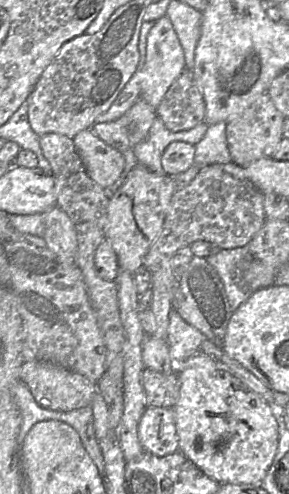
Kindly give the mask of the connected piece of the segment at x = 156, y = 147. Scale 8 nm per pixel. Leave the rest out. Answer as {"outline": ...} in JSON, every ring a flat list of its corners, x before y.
{"outline":[[157,116,148,136,133,148,137,162,150,171,165,176,161,159,166,147,174,141,183,141,195,145,204,137,208,127,207,123,202,122,189,130,171,131]]}

